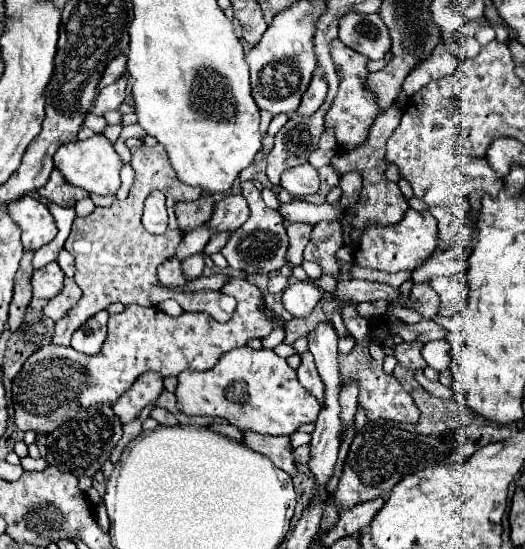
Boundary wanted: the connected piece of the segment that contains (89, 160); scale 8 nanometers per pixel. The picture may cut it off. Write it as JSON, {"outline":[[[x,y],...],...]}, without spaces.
{"outline":[[[95,134],[93,138],[89,138],[85,142],[63,144],[57,150],[57,156],[53,156],[53,162],[61,170],[61,174],[65,176],[67,182],[71,182],[73,186],[81,186],[89,194],[91,192],[95,192],[95,194],[115,194],[121,186],[119,170],[123,166],[123,160],[119,158],[113,144],[103,134]]]}

